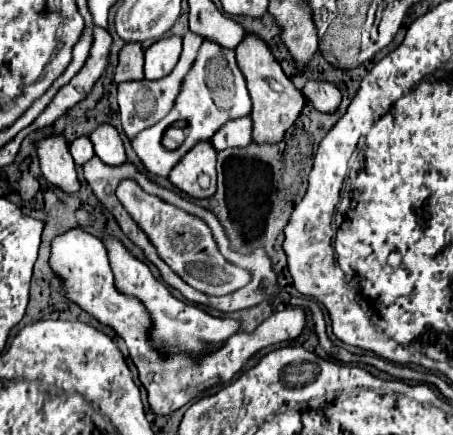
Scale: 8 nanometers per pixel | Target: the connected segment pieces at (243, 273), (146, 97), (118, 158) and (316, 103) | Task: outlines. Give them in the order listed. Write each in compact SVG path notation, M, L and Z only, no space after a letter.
M124 179L116 188L116 196L128 210L128 214L136 220L136 224L146 232L150 242L156 246L160 258L176 272L184 282L188 282L192 288L208 294L208 296L224 296L230 294L244 284L250 282L250 272L228 262L212 236L212 230L208 224L188 214L186 210L180 210L178 206L172 206L170 202L164 202L162 198L156 198L154 194L148 194L132 179Z
M190 30L184 34L184 42L182 42L182 54L180 54L180 62L174 66L172 74L168 74L168 78L160 78L160 82L148 82L148 80L140 80L140 82L120 82L118 84L118 106L120 106L120 118L122 118L122 128L128 134L128 138L134 138L140 130L156 124L158 120L162 120L172 104L174 98L180 90L180 82L186 76L186 72L190 70L196 52L202 44L202 38L198 34L192 34Z
M112 124L96 126L90 134L90 140L94 142L94 152L102 162L116 166L116 164L122 164L126 160L120 132Z
M308 80L302 88L302 94L308 102L312 102L312 106L320 112L336 112L340 102L342 102L342 94L338 90L336 84L326 82L326 80Z

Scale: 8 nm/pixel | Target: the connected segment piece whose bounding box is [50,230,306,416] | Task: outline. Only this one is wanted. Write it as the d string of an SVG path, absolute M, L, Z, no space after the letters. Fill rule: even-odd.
M66 230L64 234L56 236L52 240L52 250L50 250L50 268L54 276L62 282L62 294L68 302L78 304L84 312L94 316L104 326L114 328L114 332L120 338L124 338L128 346L128 354L134 366L138 368L138 378L148 392L148 402L154 416L168 416L176 412L178 408L182 408L184 404L188 404L190 400L204 394L206 390L220 384L228 384L256 352L272 344L296 340L306 328L306 312L298 306L290 306L290 308L284 308L282 312L272 314L254 332L234 334L216 354L210 354L202 358L200 362L190 362L184 356L160 360L158 352L148 342L146 332L150 326L150 318L146 308L136 298L116 292L106 248L96 236L84 230Z

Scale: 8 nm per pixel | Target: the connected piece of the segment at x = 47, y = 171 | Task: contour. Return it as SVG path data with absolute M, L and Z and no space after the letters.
M50 134L36 144L36 154L44 178L64 192L76 192L80 182L76 178L76 164L70 156L68 142L62 134Z

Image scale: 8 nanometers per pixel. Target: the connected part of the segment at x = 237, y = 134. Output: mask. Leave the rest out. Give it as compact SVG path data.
M238 118L236 122L226 122L212 136L212 146L224 150L228 146L246 146L252 140L252 118Z

